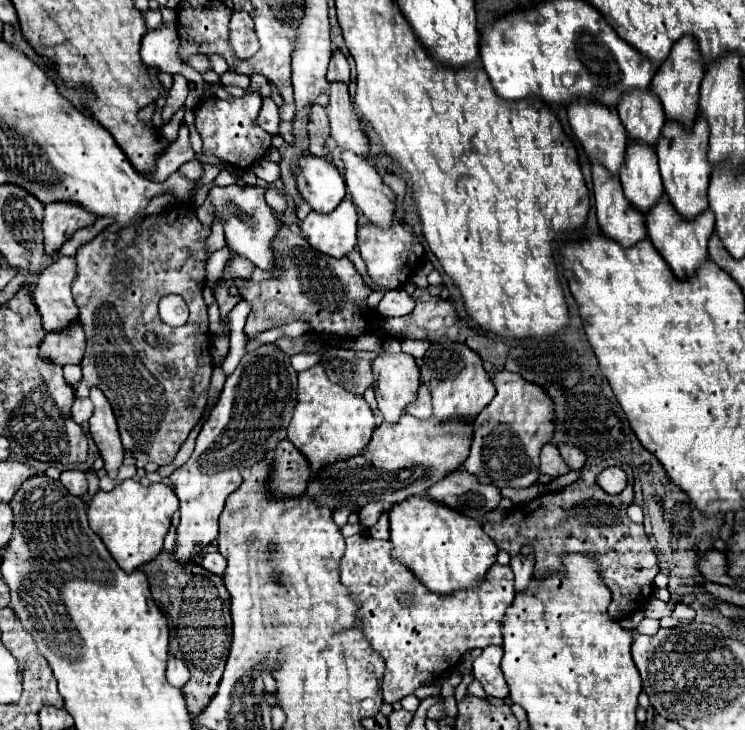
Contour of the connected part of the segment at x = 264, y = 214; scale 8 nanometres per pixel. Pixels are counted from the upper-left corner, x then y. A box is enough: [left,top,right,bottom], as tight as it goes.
[208,185,282,271]

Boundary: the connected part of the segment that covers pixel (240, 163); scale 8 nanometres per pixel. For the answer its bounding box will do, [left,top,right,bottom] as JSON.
[194,91,270,169]

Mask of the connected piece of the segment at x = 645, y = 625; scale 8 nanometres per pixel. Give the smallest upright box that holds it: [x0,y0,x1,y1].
[636,617,660,635]

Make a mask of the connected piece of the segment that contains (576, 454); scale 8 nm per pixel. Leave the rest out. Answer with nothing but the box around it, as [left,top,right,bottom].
[558,445,586,469]

